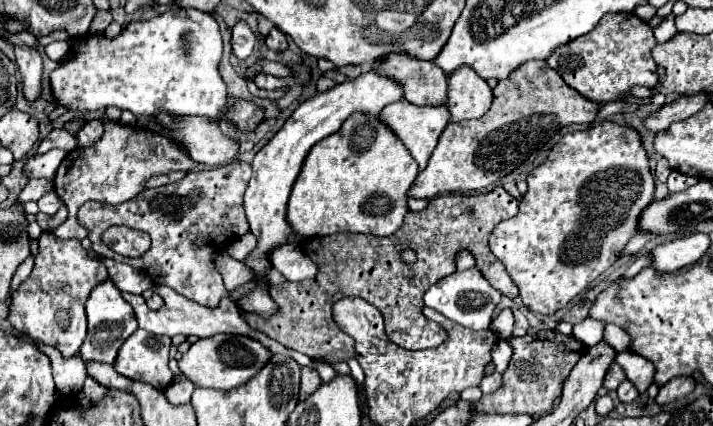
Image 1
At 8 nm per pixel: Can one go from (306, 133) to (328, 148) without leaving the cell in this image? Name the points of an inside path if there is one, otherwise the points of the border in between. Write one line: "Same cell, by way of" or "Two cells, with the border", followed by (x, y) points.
Two cells, with the border (292, 190), (294, 182), (301, 172), (304, 160), (314, 144), (332, 134), (336, 134), (342, 127), (342, 124), (352, 114), (372, 115)

